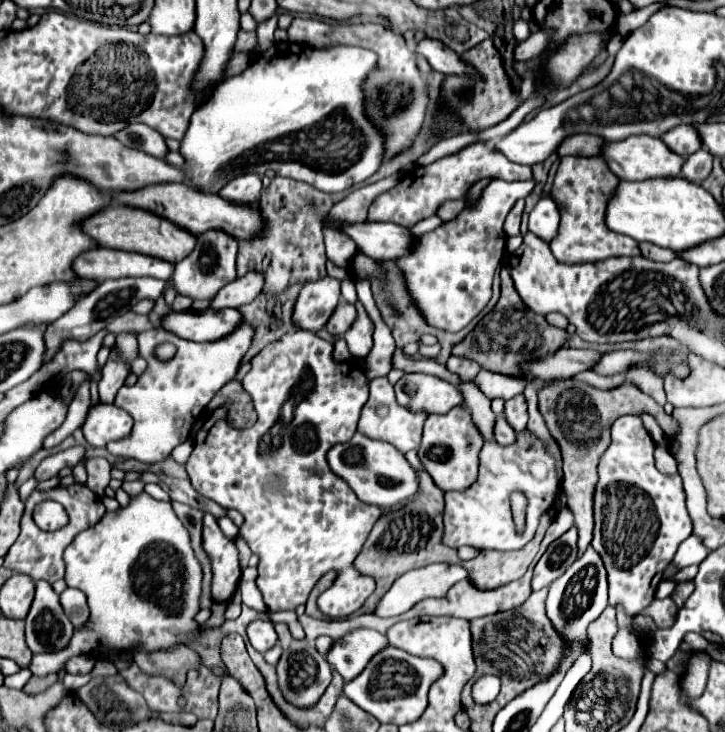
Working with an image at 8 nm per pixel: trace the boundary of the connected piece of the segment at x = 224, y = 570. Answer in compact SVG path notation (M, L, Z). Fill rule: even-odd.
M205 515L203 519L203 547L209 553L213 565L213 583L211 583L213 599L229 601L241 577L239 551L235 543L223 535L213 515Z

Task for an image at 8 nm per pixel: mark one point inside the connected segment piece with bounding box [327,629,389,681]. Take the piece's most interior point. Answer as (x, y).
(349, 655)

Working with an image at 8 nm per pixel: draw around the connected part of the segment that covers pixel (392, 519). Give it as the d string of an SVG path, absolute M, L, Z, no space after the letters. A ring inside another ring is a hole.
M425 471L417 473L417 475L419 475L419 497L413 503L409 503L407 507L403 507L395 513L383 515L375 523L361 553L355 559L355 567L363 575L371 575L377 581L375 593L365 601L365 605L361 607L359 613L373 613L377 603L381 601L381 597L391 589L393 581L397 577L401 577L403 573L415 569L415 563L463 563L457 557L457 551L449 549L441 541L441 537L443 537L443 507L445 507L443 491L439 491L439 487L435 487L433 479Z

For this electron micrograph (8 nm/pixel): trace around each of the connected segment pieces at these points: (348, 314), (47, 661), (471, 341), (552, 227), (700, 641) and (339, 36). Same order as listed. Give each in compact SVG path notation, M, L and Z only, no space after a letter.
M345 301L339 303L339 307L333 311L329 323L327 323L327 331L331 335L343 335L351 329L351 325L355 323L357 319L357 311L355 311L355 305L349 305Z
M145 491L131 499L125 509L117 509L113 513L105 513L103 519L93 525L89 531L83 531L75 537L71 547L65 549L65 581L69 587L81 589L87 595L91 619L87 619L87 627L79 627L73 633L71 643L63 651L33 655L31 673L37 677L45 677L49 673L59 673L67 659L75 655L105 655L113 649L129 649L133 653L149 653L173 649L177 645L189 645L201 635L201 625L195 621L199 613L199 597L201 597L201 581L203 569L195 557L191 547L189 531L177 519L171 509L171 503L163 503L147 495Z
M501 273L501 297L491 313L487 313L477 327L459 343L453 347L453 355L467 357L475 363L479 363L483 369L515 375L515 369L519 365L519 357L541 357L557 351L563 341L567 341L567 331L551 327L543 315L537 315L529 311L523 301L519 299L509 273Z
M543 197L529 215L529 231L549 243L555 239L555 233L559 233L559 221L557 205L551 197Z
M687 633L687 635L683 637L683 641L689 643L695 651L707 651L707 647L709 647L709 643L707 643L701 635L697 635L697 633Z
M301 17L293 19L287 33L293 43L307 45L307 47L327 47L337 43L347 43L347 45L357 45L357 47L375 51L379 55L379 61L377 61L379 71L373 71L369 75L365 83L365 95L367 95L367 113L387 135L385 159L393 157L395 153L407 149L413 143L415 135L421 129L429 99L425 93L425 79L419 75L415 65L415 51L407 47L401 35L393 33L389 25L375 25L375 23L329 25L317 19L301 19Z

